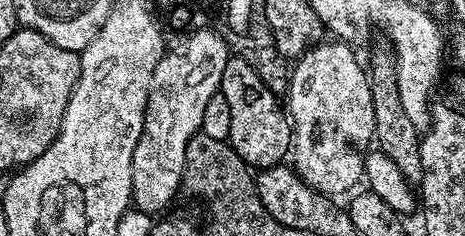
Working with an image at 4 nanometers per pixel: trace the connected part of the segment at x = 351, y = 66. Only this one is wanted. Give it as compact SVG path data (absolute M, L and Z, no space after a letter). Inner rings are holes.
M322 42L300 57L287 89L287 112L295 121L292 167L309 187L330 198L362 183L366 157L357 148L368 149L375 140L370 77L363 65L355 62L348 43L336 43Z

